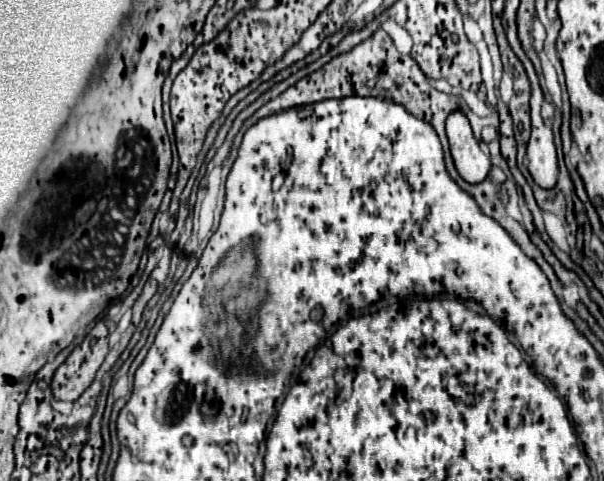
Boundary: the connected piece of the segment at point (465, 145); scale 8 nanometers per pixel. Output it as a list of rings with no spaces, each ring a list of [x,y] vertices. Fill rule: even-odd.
[[[459,109],[447,117],[447,139],[459,175],[469,183],[481,183],[489,175],[491,161],[473,137],[469,119]]]

